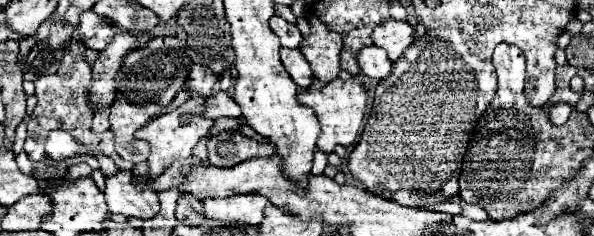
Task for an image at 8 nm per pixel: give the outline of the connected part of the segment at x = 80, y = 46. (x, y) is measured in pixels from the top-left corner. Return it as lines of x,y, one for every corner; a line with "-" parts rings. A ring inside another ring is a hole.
74,41
68,45
58,73
46,75
46,77
36,77
34,85
36,85
38,103
32,111
32,119
28,123
28,137
24,143
24,151
28,153
28,157
32,161
44,161
44,157
46,157
44,143
48,139
48,133
54,129
64,129
64,131
70,131
76,141
88,143
96,151
102,151
104,155
111,157
116,161
118,169
130,171
134,167
132,161
124,161
122,157
118,157
118,153
114,149
114,145
116,145
114,133
94,133
92,131
92,105
88,101
90,83
92,83
92,67
86,61
86,47
82,41
78,41
78,43

